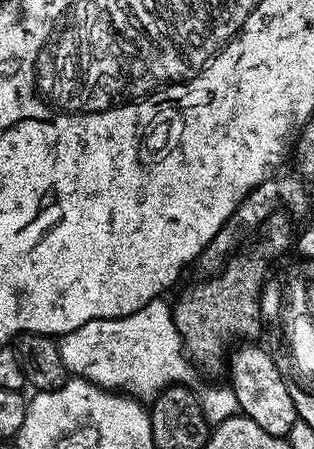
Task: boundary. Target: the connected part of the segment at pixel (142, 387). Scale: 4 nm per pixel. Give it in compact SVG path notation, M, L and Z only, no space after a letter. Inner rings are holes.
M164 298L151 300L129 316L86 322L78 330L68 330L58 340L66 370L73 377L141 402L151 401L169 384L196 386L202 379L201 373L192 363L174 322L173 305L166 301Z

